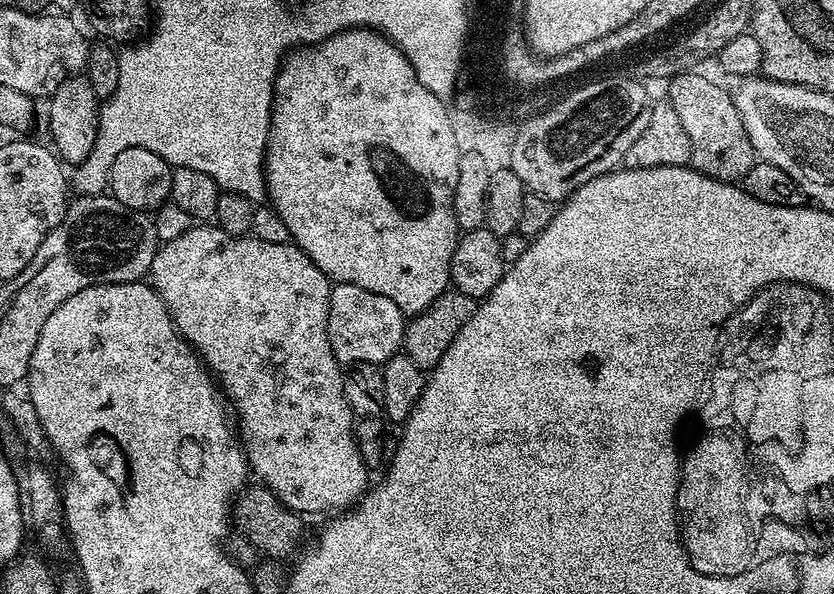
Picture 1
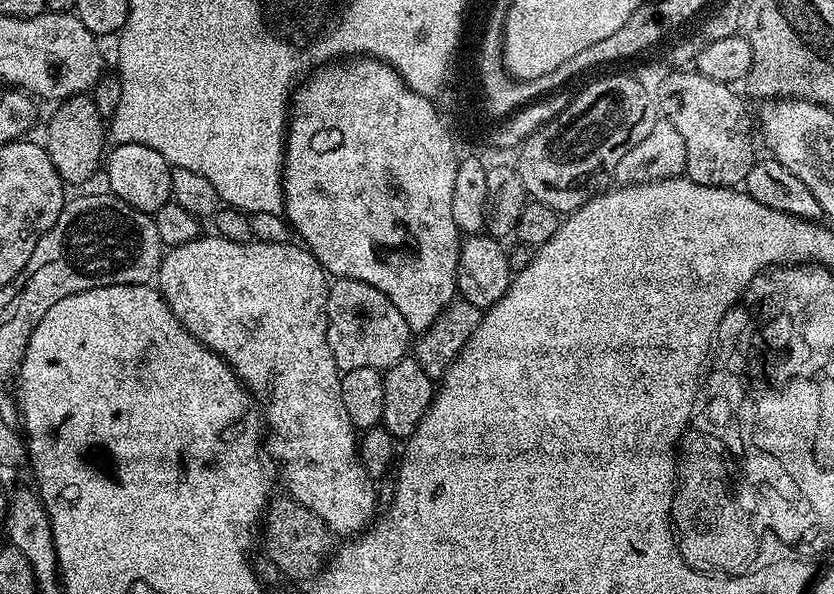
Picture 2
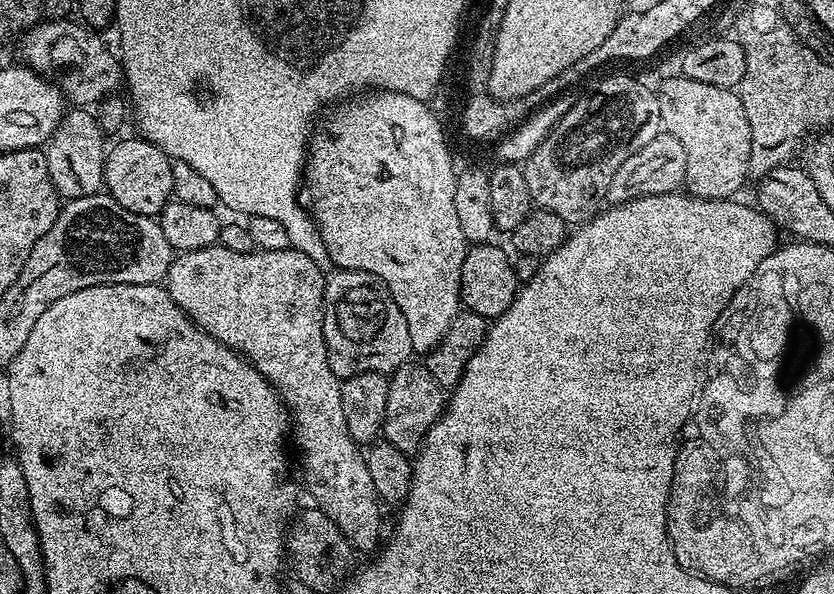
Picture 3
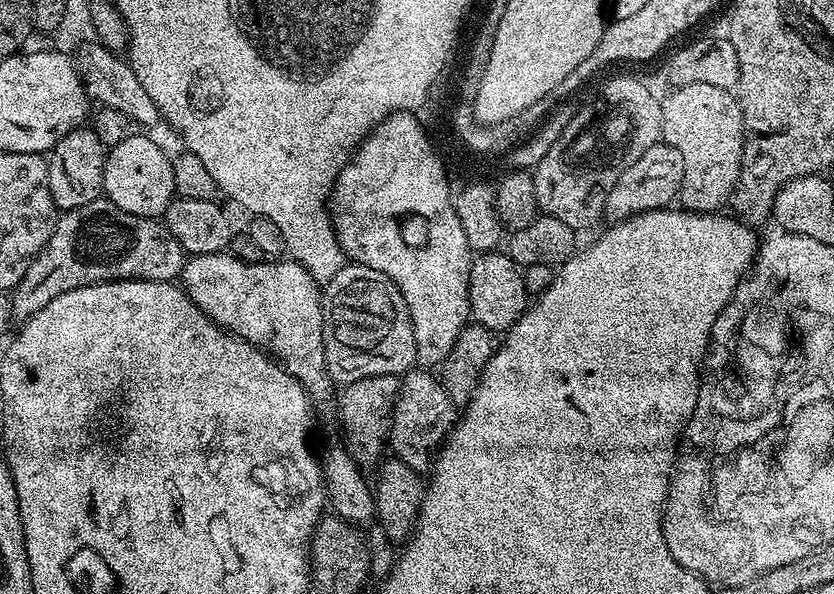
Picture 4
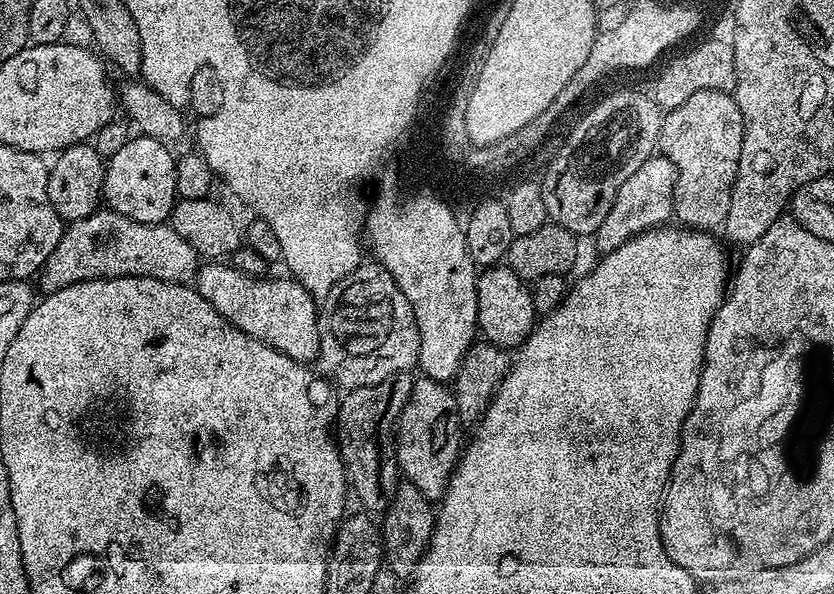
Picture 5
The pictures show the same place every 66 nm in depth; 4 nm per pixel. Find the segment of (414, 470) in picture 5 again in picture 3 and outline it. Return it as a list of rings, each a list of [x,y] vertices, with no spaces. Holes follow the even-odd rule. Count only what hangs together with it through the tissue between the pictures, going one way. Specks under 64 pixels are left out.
[[[416,363],[404,364],[388,376],[386,418],[382,429],[383,439],[409,454],[419,449],[430,426],[434,426],[434,422],[438,422],[438,418],[443,414],[446,403],[445,389],[440,388],[438,382],[434,382],[434,374],[430,374],[427,363]]]

